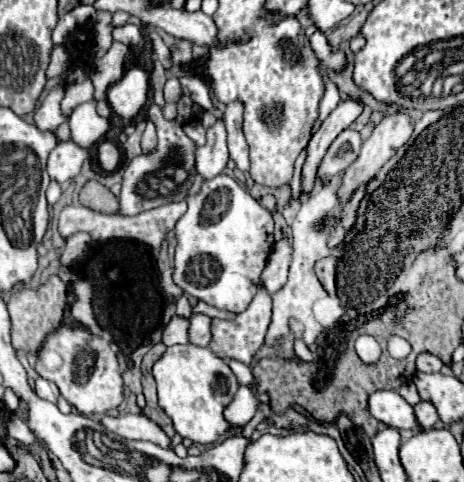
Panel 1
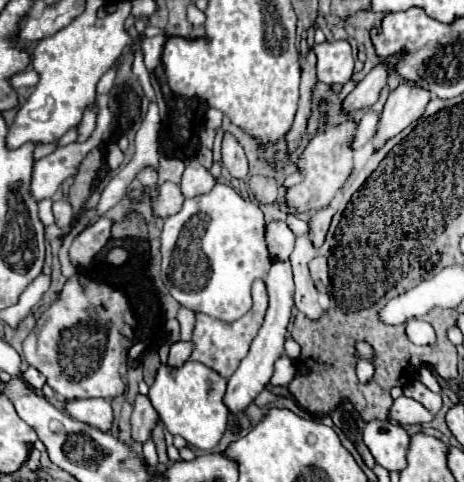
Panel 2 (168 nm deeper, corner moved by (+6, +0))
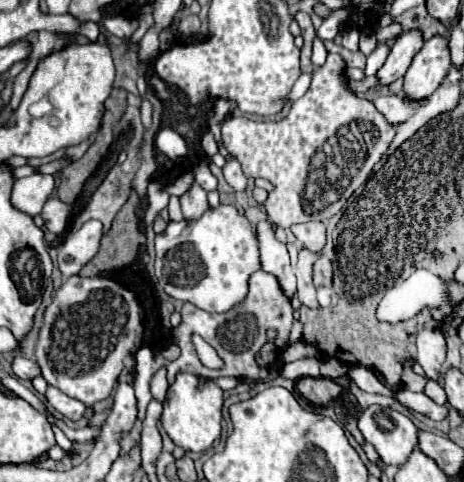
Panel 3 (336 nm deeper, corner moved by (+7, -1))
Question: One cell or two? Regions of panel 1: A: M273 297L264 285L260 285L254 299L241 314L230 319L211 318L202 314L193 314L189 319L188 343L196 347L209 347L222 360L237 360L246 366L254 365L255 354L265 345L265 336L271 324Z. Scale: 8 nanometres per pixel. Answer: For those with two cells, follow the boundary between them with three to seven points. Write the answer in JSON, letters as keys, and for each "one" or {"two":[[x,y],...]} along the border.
{"A":{"two":[[211,318],[209,324],[209,346]]}}

